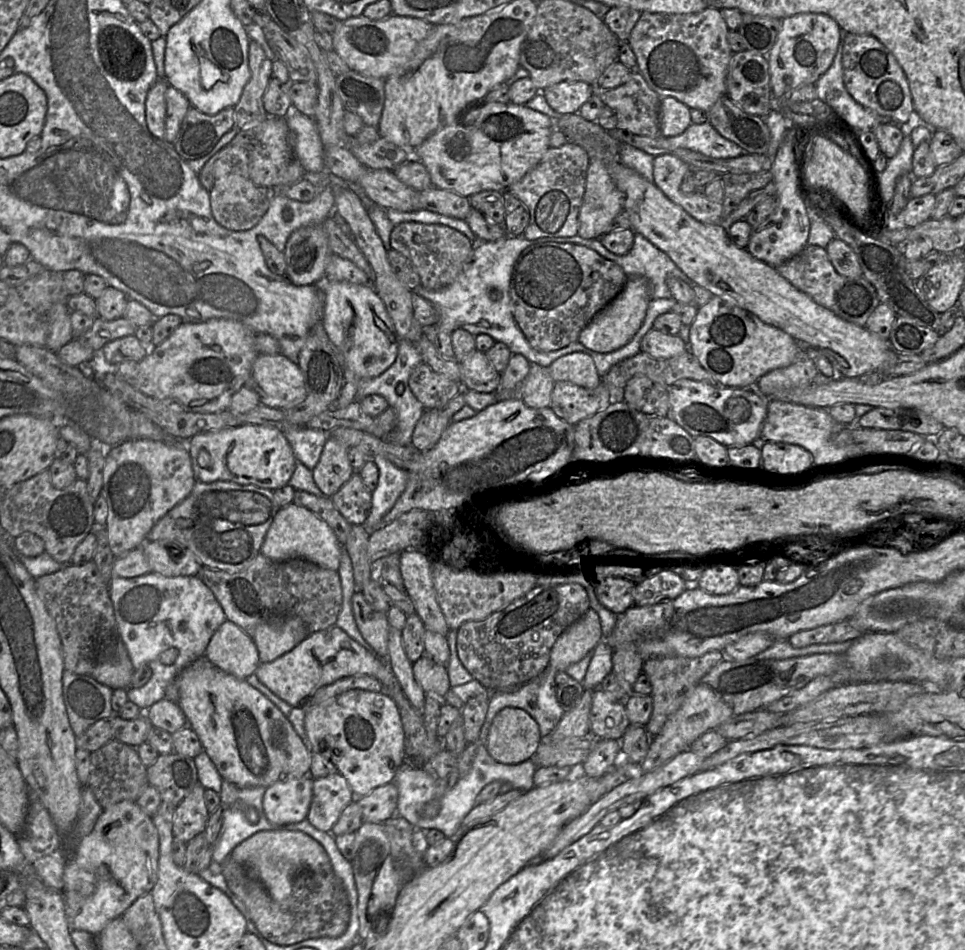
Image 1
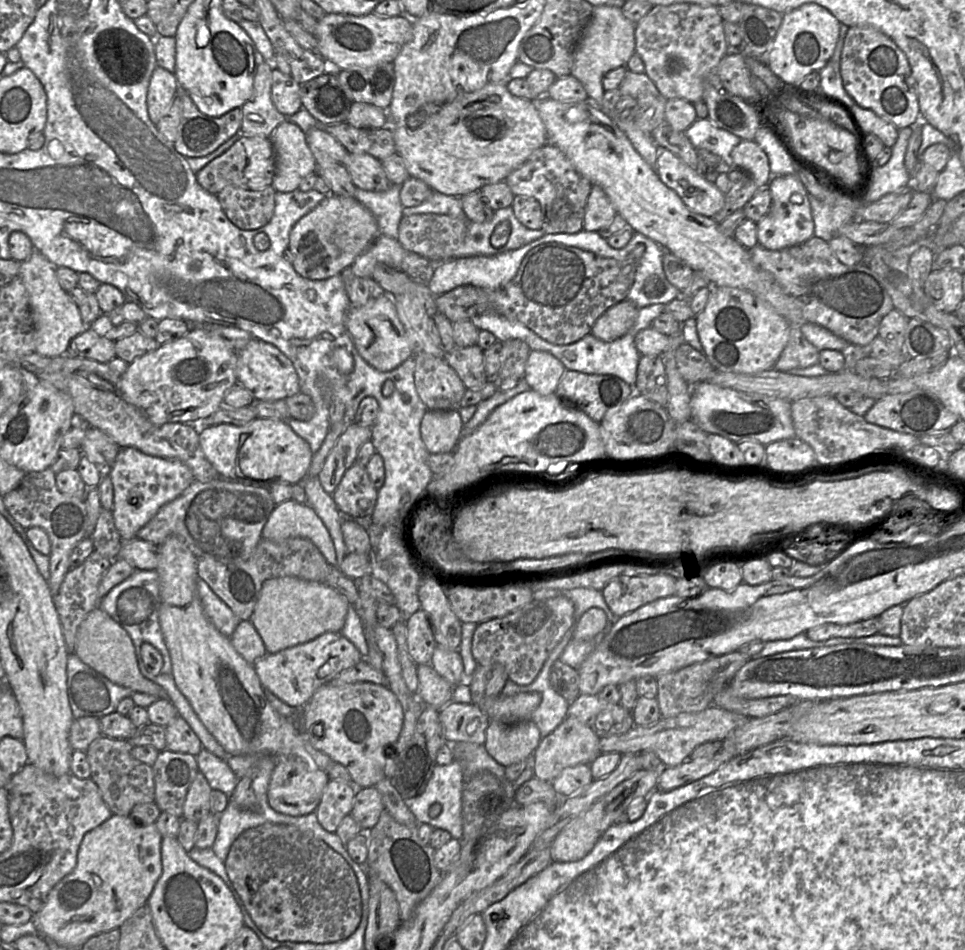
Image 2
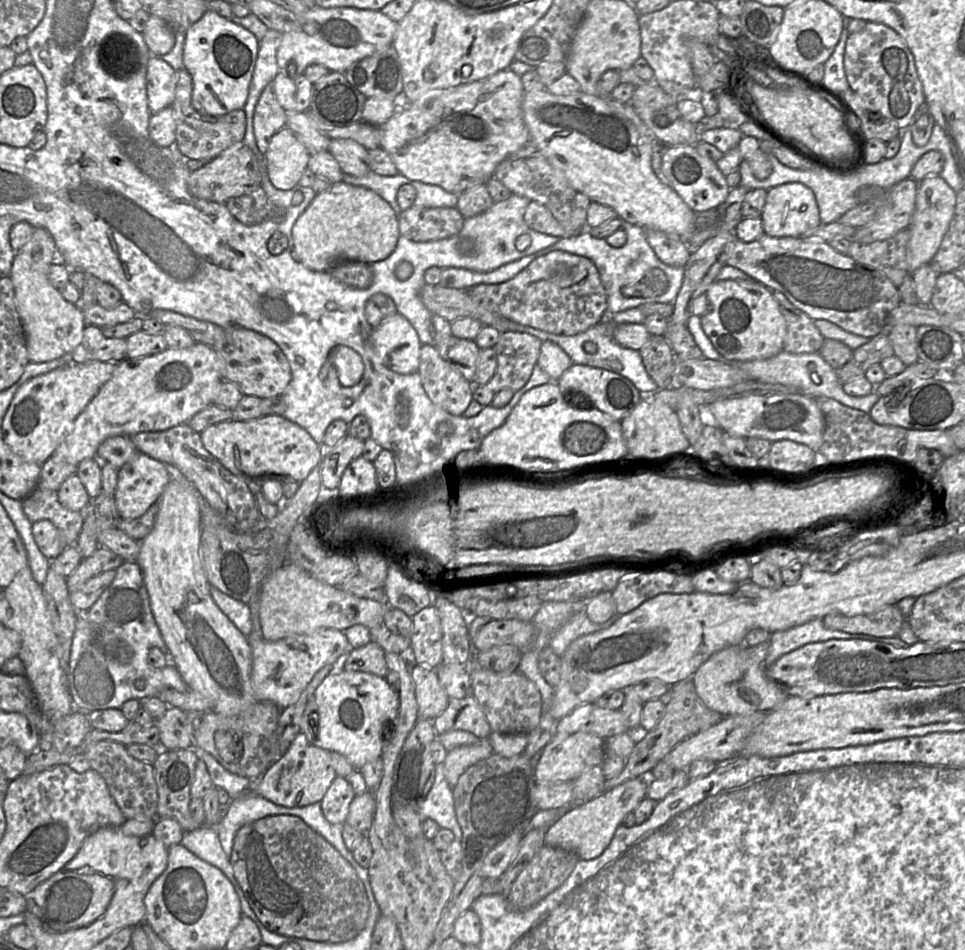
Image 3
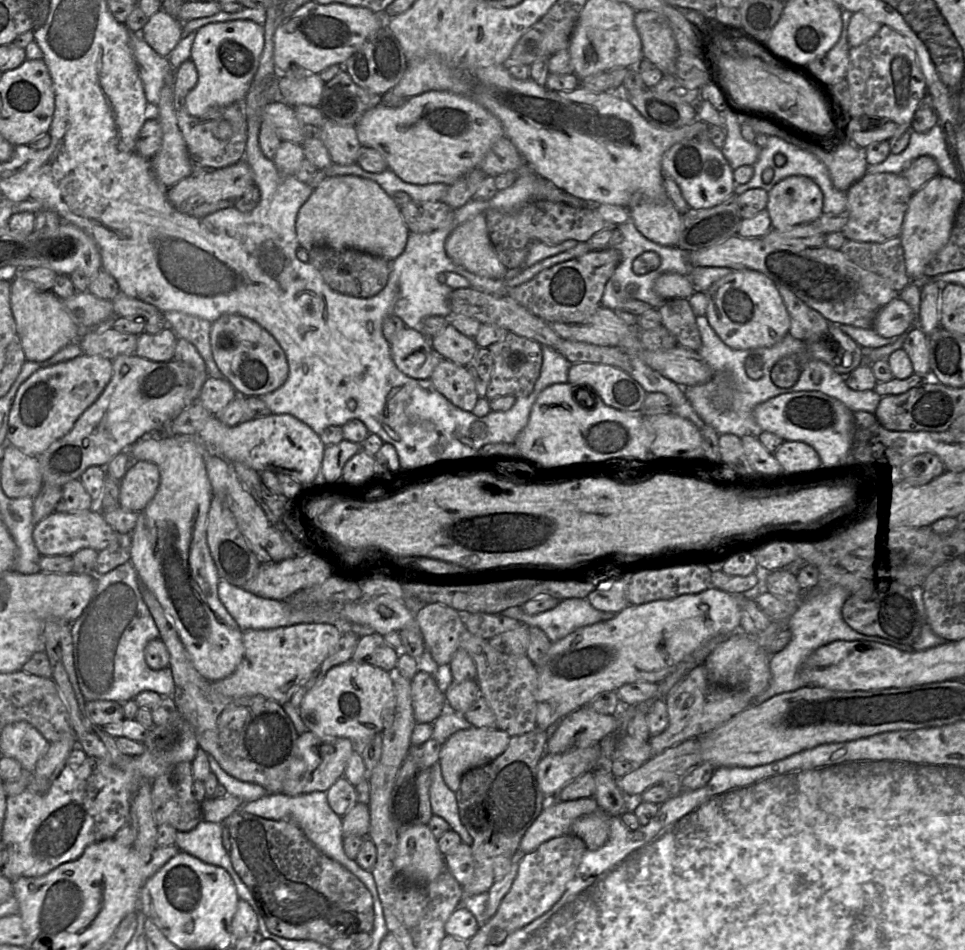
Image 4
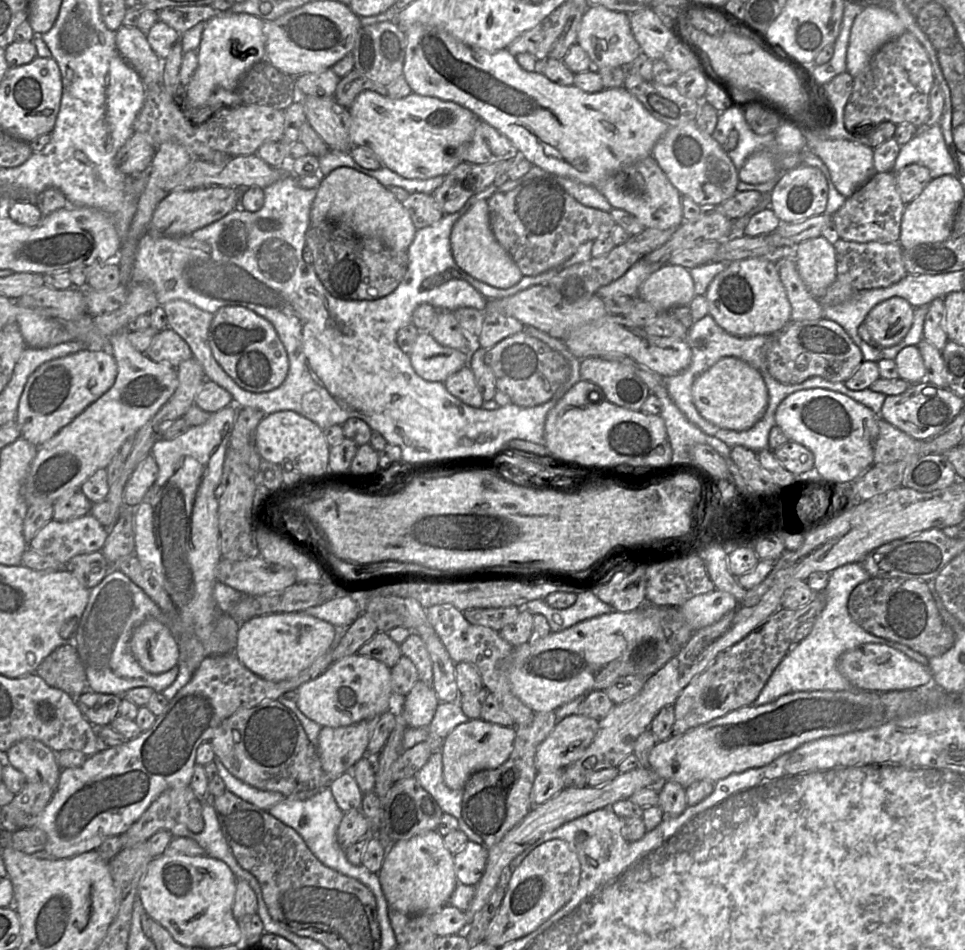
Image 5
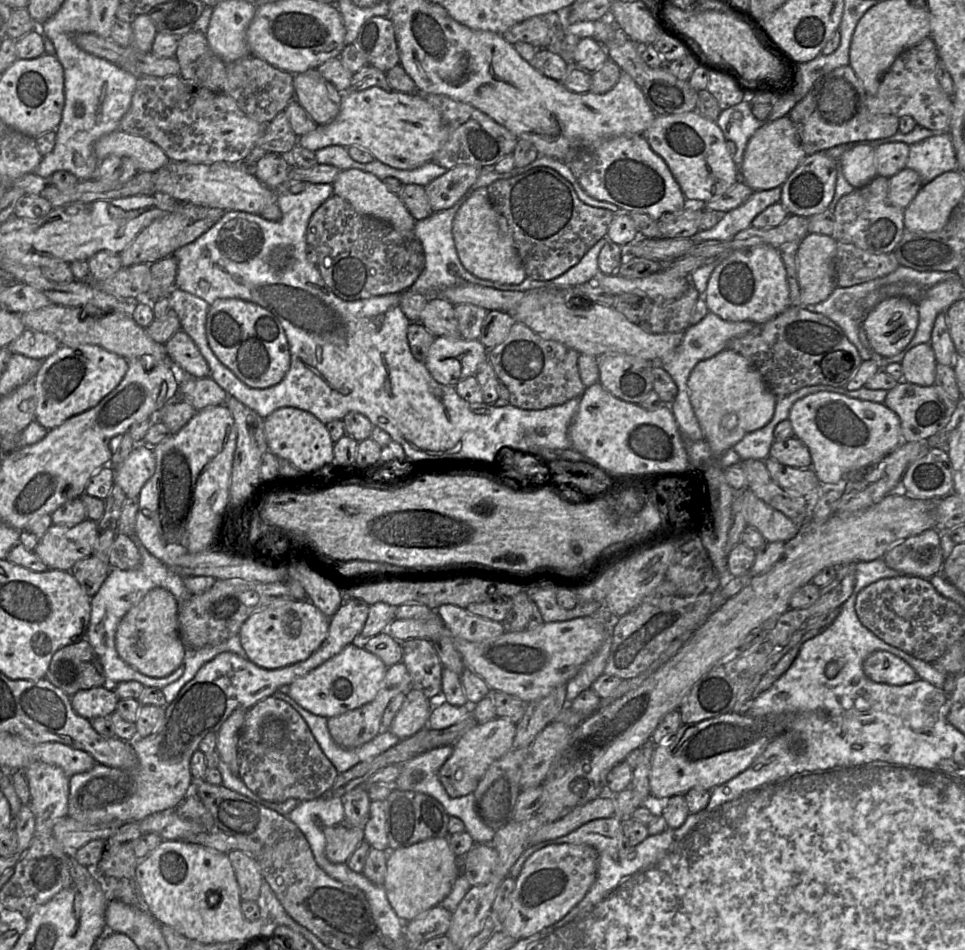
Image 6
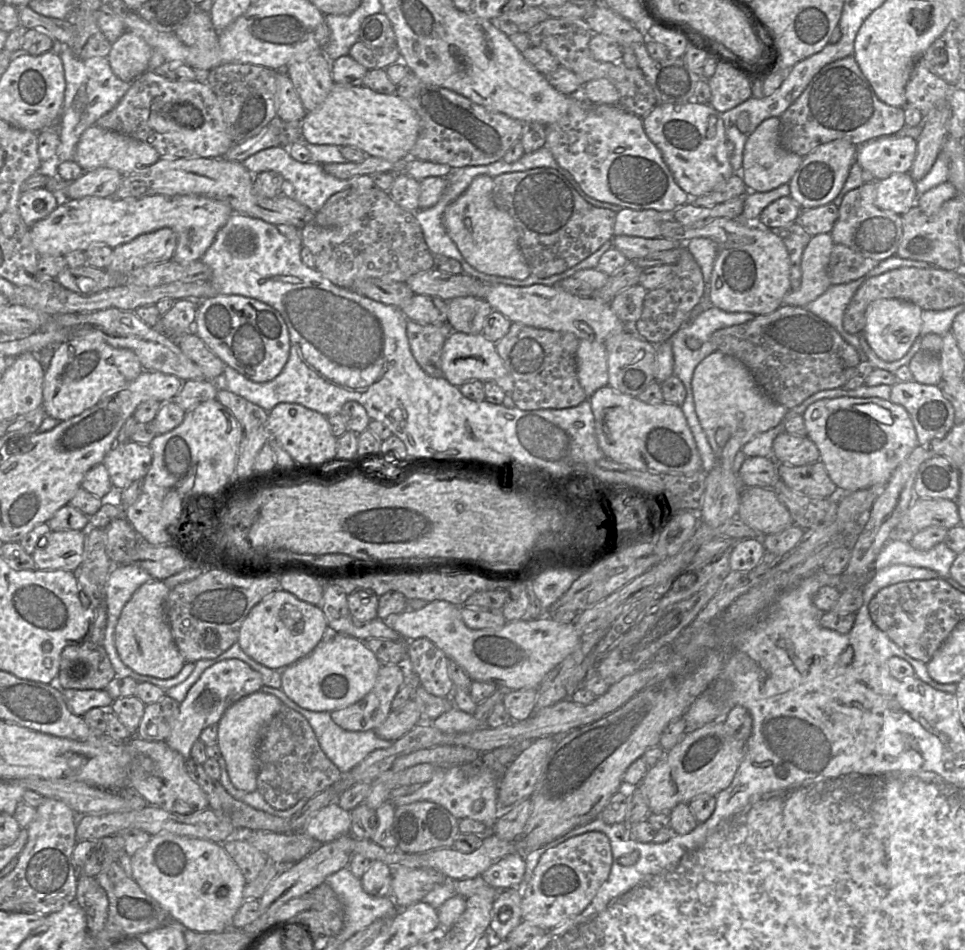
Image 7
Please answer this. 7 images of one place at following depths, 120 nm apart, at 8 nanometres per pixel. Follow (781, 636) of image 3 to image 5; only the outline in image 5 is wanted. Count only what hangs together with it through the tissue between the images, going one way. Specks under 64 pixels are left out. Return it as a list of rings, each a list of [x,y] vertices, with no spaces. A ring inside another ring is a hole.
[[[849,563],[849,564],[846,564],[844,566],[840,566],[840,567],[834,569],[832,572],[829,573],[829,579],[828,579],[828,583],[827,583],[827,586],[825,587],[825,589],[822,592],[815,592],[815,593],[822,593],[824,595],[825,606],[824,606],[823,610],[820,612],[820,614],[814,619],[814,622],[813,622],[814,624],[813,624],[813,628],[812,628],[811,632],[804,639],[802,639],[800,642],[798,642],[796,645],[794,645],[789,650],[789,652],[786,654],[786,656],[782,659],[782,661],[779,663],[779,665],[773,671],[773,673],[769,677],[768,681],[766,682],[764,688],[760,692],[759,696],[756,698],[756,700],[753,702],[753,704],[751,706],[764,705],[764,704],[770,703],[772,701],[775,701],[776,699],[778,699],[779,697],[781,697],[781,696],[783,696],[785,694],[798,692],[798,691],[820,691],[820,690],[846,691],[846,690],[856,690],[856,689],[853,688],[853,686],[839,672],[839,670],[837,668],[838,658],[844,652],[846,652],[848,650],[851,650],[851,649],[853,649],[853,648],[855,648],[855,647],[857,647],[857,646],[859,646],[861,644],[867,644],[867,643],[882,644],[882,645],[885,645],[885,646],[888,646],[888,647],[891,647],[891,648],[895,649],[895,642],[889,641],[889,640],[884,639],[884,638],[880,638],[880,637],[874,636],[871,633],[865,631],[861,626],[859,626],[853,620],[853,618],[850,616],[850,614],[848,612],[847,604],[848,604],[848,599],[849,599],[849,596],[850,596],[851,592],[853,591],[853,589],[856,586],[858,586],[859,584],[869,580],[870,578],[871,578],[871,576],[862,567],[862,565],[860,563]]]

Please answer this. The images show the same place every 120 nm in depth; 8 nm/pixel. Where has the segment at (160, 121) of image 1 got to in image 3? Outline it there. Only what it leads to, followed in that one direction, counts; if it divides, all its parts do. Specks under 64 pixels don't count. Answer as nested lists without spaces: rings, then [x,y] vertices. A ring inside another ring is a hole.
[[[151,56],[146,68],[146,89],[149,111],[156,114],[170,107],[175,99],[178,72],[161,57]]]

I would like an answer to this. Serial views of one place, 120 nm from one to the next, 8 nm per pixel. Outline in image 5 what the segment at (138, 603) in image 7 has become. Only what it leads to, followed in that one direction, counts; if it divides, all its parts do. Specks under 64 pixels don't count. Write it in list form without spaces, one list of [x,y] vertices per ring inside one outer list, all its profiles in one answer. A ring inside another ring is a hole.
[[[148,618],[135,628],[130,651],[140,666],[151,674],[162,674],[177,666],[180,654],[170,629],[155,618]]]

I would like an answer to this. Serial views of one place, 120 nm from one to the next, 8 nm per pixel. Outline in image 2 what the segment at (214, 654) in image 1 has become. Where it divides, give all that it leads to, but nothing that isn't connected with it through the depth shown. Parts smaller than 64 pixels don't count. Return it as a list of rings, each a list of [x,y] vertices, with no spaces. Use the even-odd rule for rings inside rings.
[[[251,620],[241,621],[237,625],[230,636],[230,642],[238,654],[250,664],[267,654],[264,642]]]

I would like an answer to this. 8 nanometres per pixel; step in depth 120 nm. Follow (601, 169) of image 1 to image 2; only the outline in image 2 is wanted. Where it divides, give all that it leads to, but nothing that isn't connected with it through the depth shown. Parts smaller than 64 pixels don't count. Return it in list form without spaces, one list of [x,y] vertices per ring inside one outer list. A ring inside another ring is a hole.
[[[593,185],[585,207],[583,230],[598,232],[609,225],[616,215],[617,211],[603,189]]]

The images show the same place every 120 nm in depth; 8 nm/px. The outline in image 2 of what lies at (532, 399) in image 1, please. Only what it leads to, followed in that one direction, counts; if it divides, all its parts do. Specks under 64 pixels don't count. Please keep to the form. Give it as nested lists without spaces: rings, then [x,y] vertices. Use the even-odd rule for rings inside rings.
[[[531,351],[523,375],[531,390],[541,395],[555,393],[566,369],[562,362],[545,351]]]

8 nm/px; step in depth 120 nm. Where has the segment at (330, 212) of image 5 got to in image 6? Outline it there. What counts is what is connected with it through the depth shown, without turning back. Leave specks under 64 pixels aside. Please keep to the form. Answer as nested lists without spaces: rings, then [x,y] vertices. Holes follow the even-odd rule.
[[[359,169],[341,170],[332,183],[332,186],[333,194],[344,199],[357,212],[380,219],[397,231],[414,231],[416,220],[412,217],[400,198],[391,193],[382,180],[378,179],[375,175]]]

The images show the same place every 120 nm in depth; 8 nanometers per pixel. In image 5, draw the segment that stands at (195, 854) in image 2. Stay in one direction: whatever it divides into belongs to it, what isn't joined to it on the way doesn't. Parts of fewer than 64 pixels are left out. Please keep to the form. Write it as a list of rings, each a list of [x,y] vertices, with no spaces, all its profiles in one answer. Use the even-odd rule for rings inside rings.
[[[208,798],[202,800],[202,817],[204,821],[203,831],[193,833],[185,825],[179,824],[171,830],[173,837],[186,837],[195,840],[203,848],[206,856],[226,863],[237,880],[246,881],[255,892],[257,899],[261,899],[257,879],[236,861],[222,833],[217,813]]]

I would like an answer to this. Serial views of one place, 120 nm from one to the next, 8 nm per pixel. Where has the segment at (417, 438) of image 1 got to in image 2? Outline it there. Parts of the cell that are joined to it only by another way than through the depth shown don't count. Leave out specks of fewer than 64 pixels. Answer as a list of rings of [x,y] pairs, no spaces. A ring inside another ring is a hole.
[[[427,410],[420,425],[421,439],[430,454],[453,452],[462,427],[458,410]]]

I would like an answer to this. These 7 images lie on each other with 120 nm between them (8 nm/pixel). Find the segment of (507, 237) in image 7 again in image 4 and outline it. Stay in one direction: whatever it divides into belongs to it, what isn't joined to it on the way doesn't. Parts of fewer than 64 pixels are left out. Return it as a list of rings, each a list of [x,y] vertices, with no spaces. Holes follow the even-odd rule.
[[[485,213],[456,227],[445,242],[445,252],[454,264],[476,275],[493,279],[507,275],[491,244]]]

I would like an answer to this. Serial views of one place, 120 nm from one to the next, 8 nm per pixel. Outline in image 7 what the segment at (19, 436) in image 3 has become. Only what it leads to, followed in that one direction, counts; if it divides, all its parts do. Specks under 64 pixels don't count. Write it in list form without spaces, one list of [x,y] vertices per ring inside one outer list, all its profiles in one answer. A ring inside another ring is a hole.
[[[86,335],[57,345],[45,370],[42,406],[47,417],[61,422],[80,415],[96,405],[106,394],[134,381],[143,368],[129,349],[113,348],[98,335]]]

